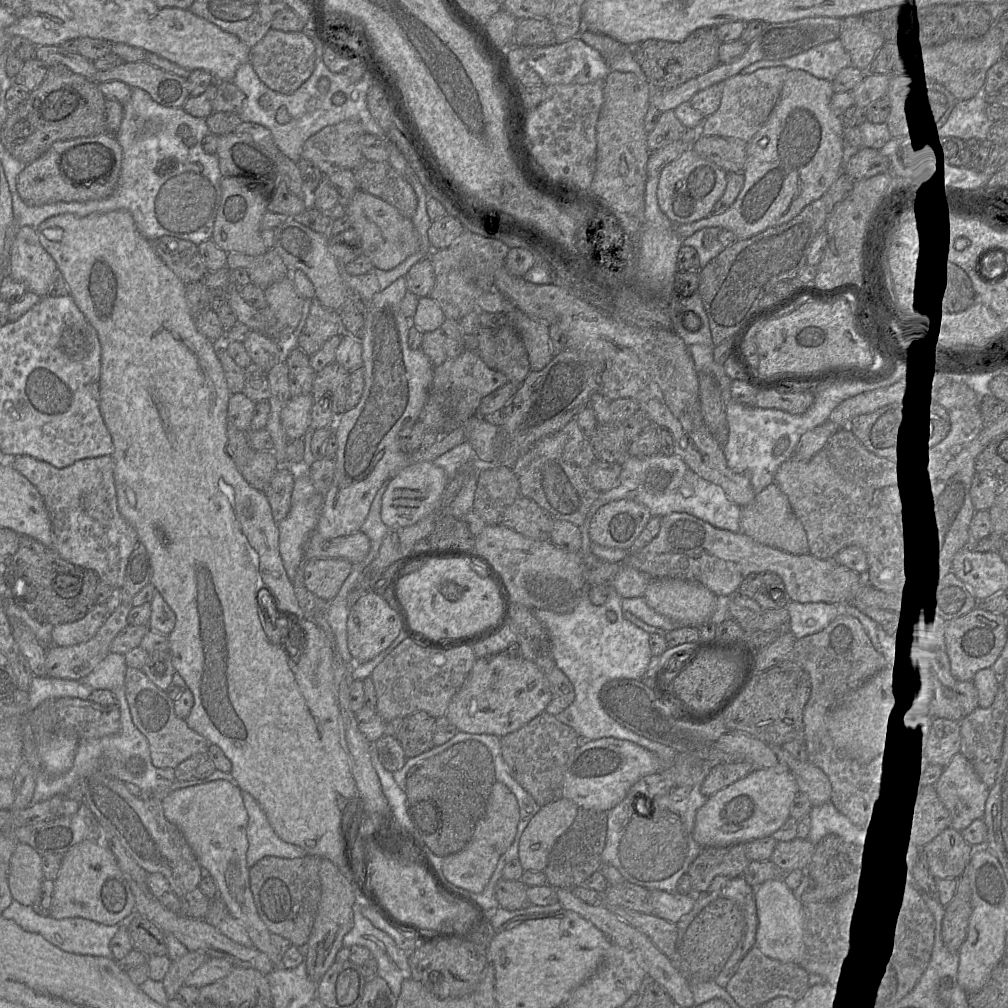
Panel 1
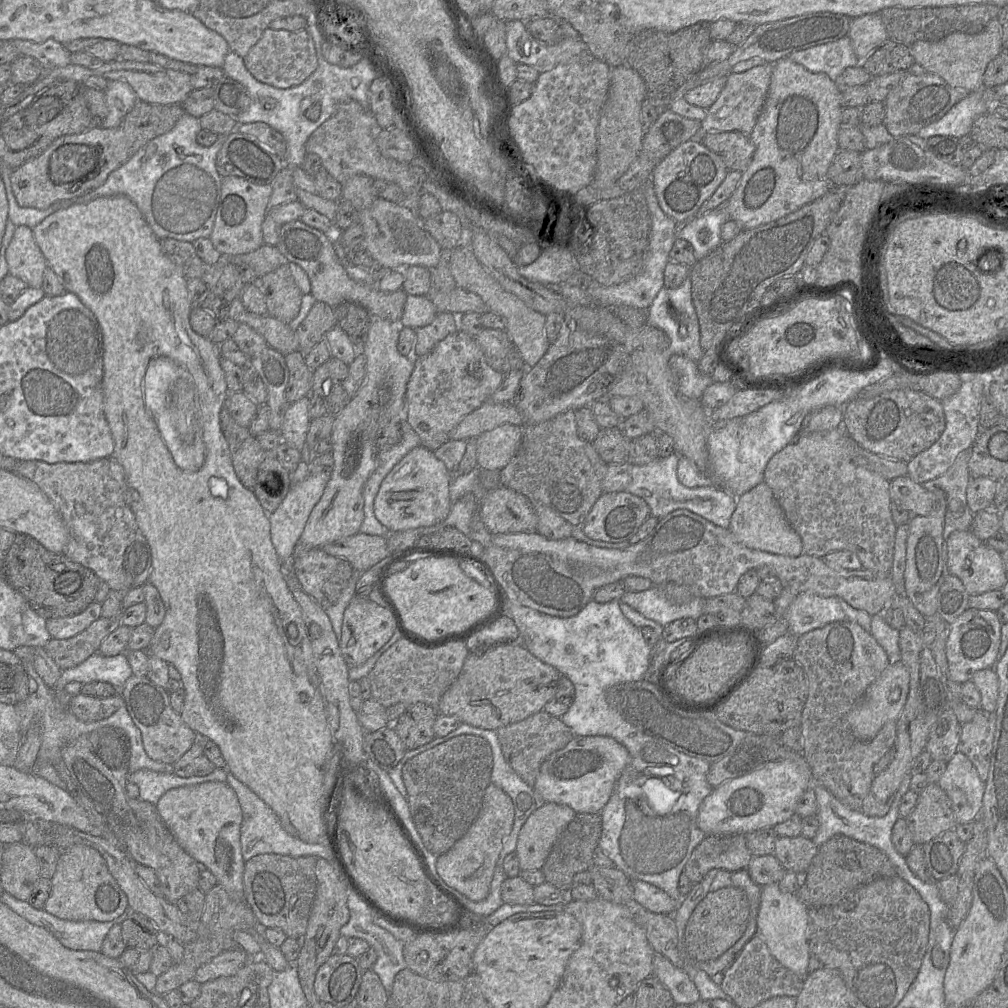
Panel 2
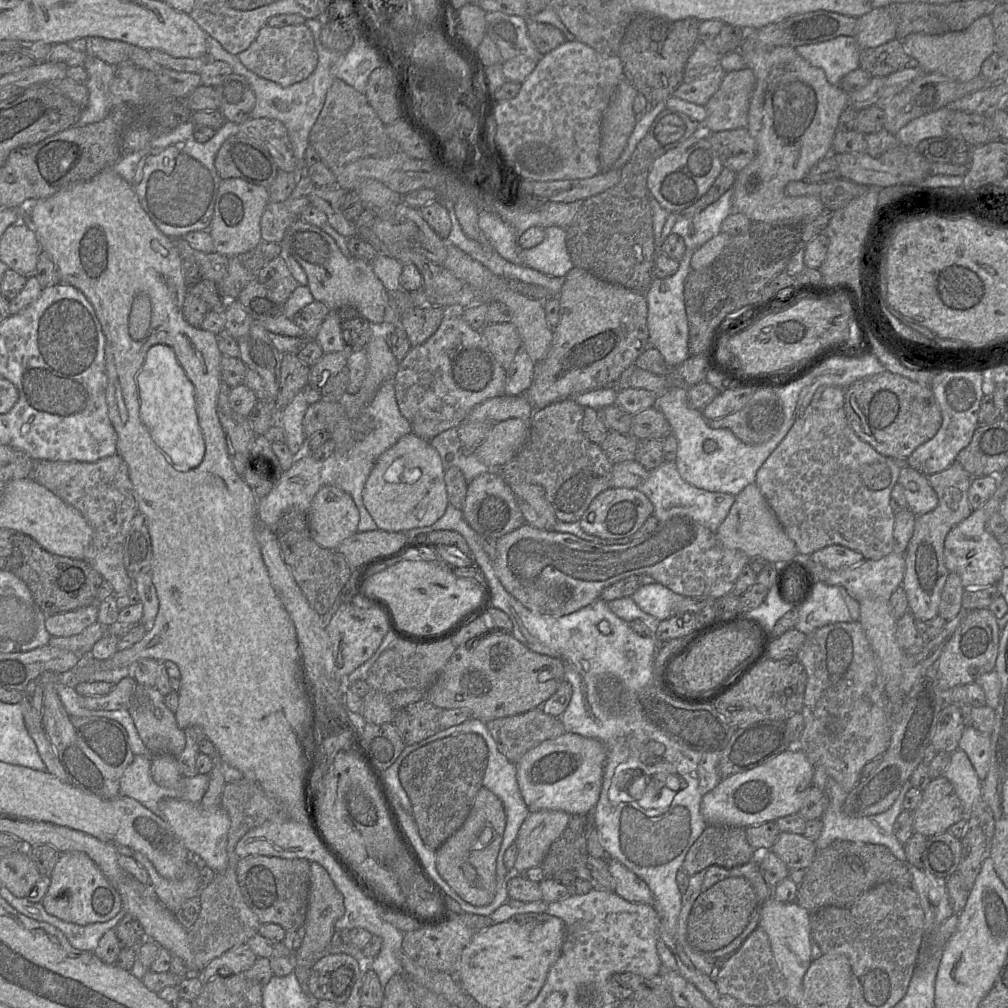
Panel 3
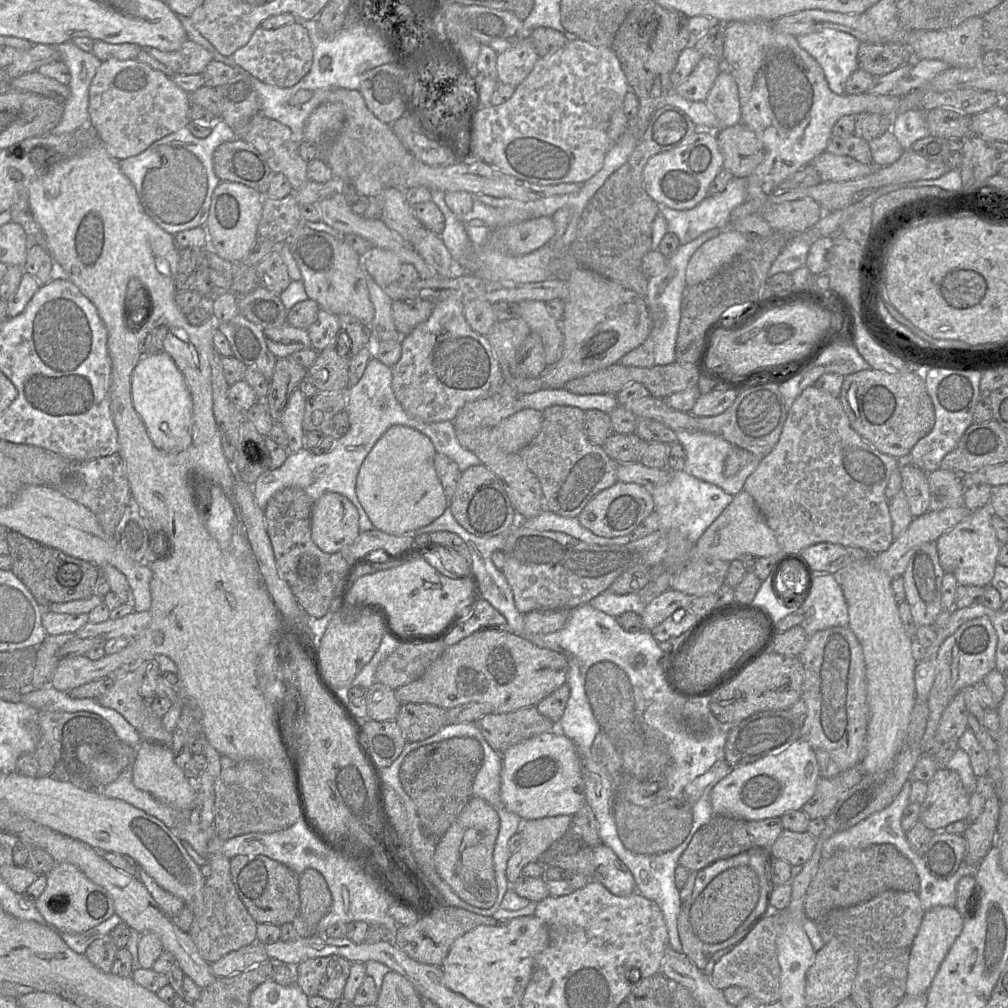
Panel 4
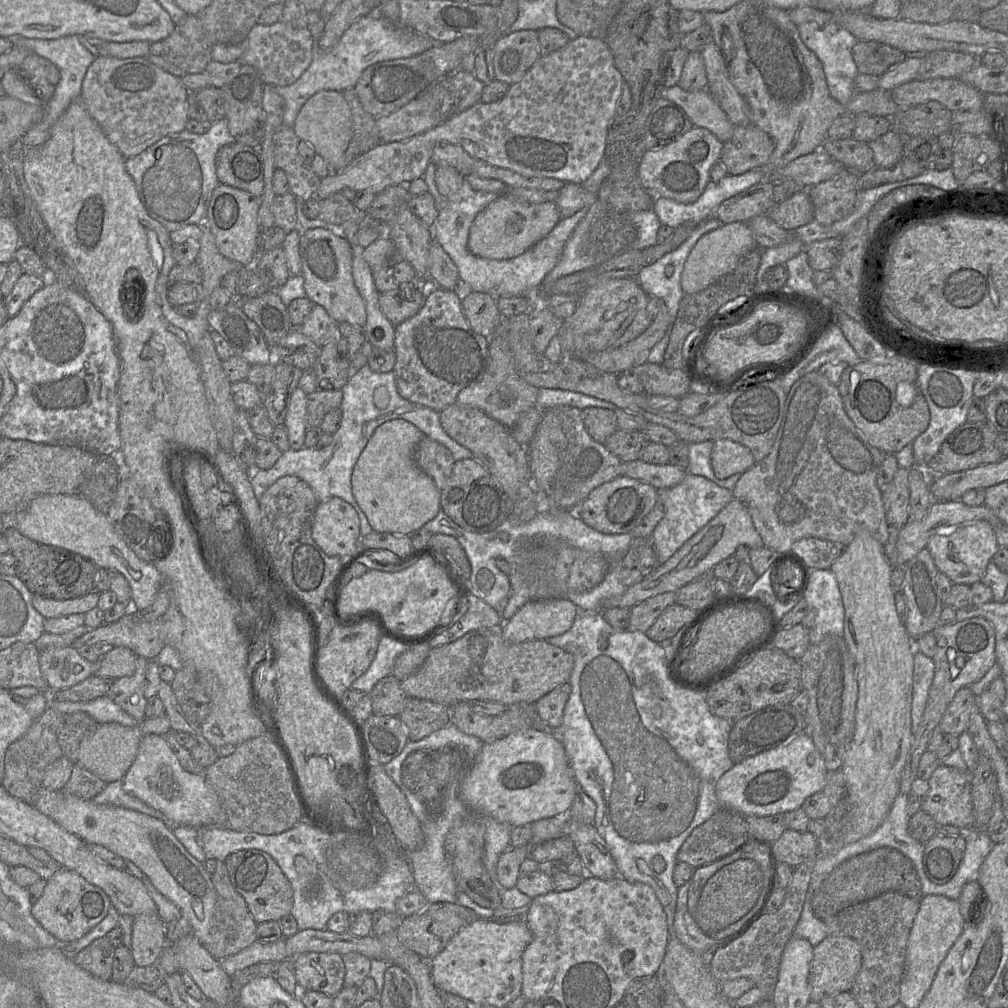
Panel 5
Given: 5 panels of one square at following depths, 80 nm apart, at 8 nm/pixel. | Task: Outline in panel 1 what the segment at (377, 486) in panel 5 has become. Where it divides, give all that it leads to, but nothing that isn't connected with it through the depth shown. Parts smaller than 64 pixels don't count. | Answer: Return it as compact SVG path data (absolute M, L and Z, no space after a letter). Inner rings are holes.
M424 461L411 464L400 470L387 482L382 497L381 518L389 528L410 526L437 507L449 481L449 476L442 467L433 462Z

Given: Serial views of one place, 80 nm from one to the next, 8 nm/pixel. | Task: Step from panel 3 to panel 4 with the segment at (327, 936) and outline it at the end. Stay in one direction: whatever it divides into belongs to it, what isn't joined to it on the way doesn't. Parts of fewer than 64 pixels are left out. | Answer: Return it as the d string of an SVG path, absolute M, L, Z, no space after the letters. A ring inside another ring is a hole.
M313 868L306 869L299 876L300 916L306 925L316 933L320 920L332 905L332 895L324 876Z

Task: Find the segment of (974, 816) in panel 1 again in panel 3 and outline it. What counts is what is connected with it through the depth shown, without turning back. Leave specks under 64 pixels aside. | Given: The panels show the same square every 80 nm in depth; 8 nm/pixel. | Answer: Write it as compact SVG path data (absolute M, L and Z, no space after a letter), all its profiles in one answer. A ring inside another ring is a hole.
M957 749L952 753L943 776L954 786L966 816L982 796L982 781L965 751Z

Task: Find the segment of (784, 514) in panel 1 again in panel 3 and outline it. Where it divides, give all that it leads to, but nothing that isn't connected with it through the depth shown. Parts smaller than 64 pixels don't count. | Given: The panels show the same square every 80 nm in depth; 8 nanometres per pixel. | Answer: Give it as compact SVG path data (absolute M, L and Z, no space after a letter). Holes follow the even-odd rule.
M755 482L736 496L728 515L715 534L724 547L742 551L750 558L760 557L769 563L787 562L798 554L794 541L783 530Z

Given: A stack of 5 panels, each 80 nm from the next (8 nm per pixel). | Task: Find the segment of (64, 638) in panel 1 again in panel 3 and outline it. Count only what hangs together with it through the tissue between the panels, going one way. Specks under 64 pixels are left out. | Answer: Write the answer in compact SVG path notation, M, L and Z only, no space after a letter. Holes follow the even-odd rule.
M98 604L46 616L45 628L51 637L66 637L81 633L97 621Z

